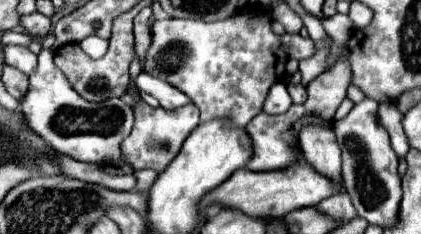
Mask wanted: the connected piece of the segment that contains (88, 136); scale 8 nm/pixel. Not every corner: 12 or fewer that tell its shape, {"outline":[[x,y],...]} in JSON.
{"outline":[[42,48],[20,102],[30,128],[82,162],[120,160],[120,98],[86,102]]}

